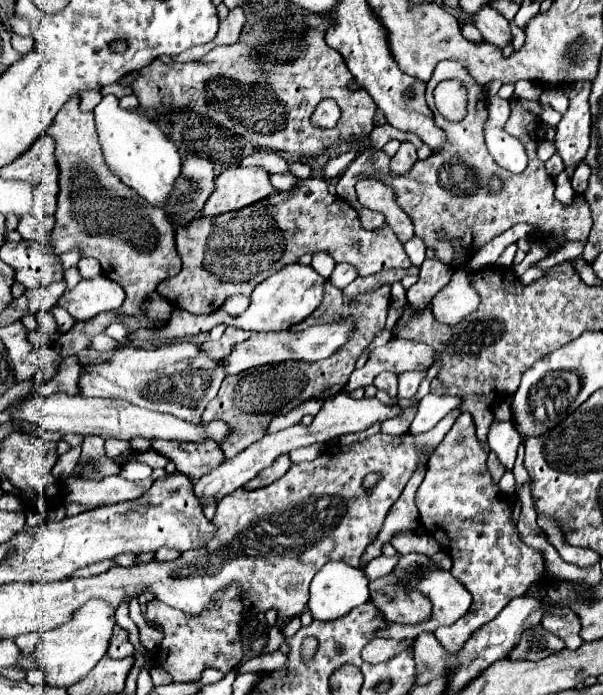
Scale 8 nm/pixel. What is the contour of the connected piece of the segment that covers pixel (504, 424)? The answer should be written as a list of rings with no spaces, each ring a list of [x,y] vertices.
[[[494,419],[490,425],[490,433],[488,433],[488,445],[498,455],[500,463],[506,469],[512,469],[516,451],[520,445],[520,433],[516,431],[512,421],[496,421]]]

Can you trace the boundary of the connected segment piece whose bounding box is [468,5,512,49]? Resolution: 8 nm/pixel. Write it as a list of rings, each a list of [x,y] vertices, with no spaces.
[[[488,5],[482,7],[478,15],[468,15],[468,19],[470,19],[472,25],[476,25],[482,31],[484,39],[488,43],[496,45],[498,49],[504,49],[506,45],[512,43],[510,25],[506,23],[506,19],[498,11],[490,9]]]

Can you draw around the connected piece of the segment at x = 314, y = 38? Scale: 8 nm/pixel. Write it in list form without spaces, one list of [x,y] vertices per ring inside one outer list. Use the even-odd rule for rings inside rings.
[[[316,13],[304,17],[304,21],[306,27],[310,27],[302,39],[304,51],[292,63],[258,63],[250,45],[234,43],[216,47],[198,61],[162,63],[156,59],[138,71],[138,77],[132,81],[132,91],[142,109],[166,105],[216,117],[220,125],[226,125],[256,147],[286,151],[290,155],[312,157],[336,141],[360,141],[368,137],[374,129],[372,117],[376,103],[368,91],[348,89],[352,73],[342,55],[328,49],[324,43],[328,21]],[[322,99],[334,99],[340,107],[340,119],[334,129],[320,129],[310,123],[310,117]]]

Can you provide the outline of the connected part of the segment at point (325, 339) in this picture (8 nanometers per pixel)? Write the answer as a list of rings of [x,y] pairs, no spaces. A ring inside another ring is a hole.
[[[342,319],[342,321],[332,323],[332,325],[308,327],[306,331],[300,331],[300,333],[290,333],[290,331],[254,333],[250,339],[246,339],[242,343],[236,343],[232,347],[230,355],[220,359],[220,365],[224,367],[226,375],[238,375],[238,373],[242,373],[246,369],[252,369],[252,367],[274,365],[274,363],[282,363],[282,361],[288,361],[288,359],[304,359],[304,361],[326,359],[328,355],[338,351],[338,347],[342,347],[342,343],[348,339],[350,333],[352,333],[352,321],[348,321],[348,319]]]

